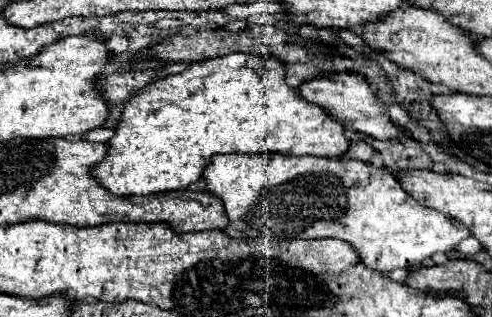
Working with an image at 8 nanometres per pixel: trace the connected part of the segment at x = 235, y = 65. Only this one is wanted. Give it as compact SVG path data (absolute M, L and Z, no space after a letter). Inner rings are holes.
M229 53L217 59L205 59L189 69L185 69L183 73L177 75L169 75L149 87L145 87L145 91L141 91L139 95L131 97L129 103L123 109L121 115L121 123L115 129L115 137L109 141L109 155L97 163L97 167L93 169L93 175L97 179L101 179L99 183L105 185L111 193L115 195L149 195L149 193L163 193L169 189L181 189L187 185L193 185L201 179L205 167L211 163L213 155L219 153L285 153L285 155L315 155L315 157L343 157L349 149L349 139L345 139L345 125L337 123L337 119L333 119L323 107L317 107L315 103L309 103L305 99L301 99L301 93L287 87L285 83L285 75L287 75L287 63L283 63L281 59L269 59L269 57L261 57L261 55L245 55L245 53Z

